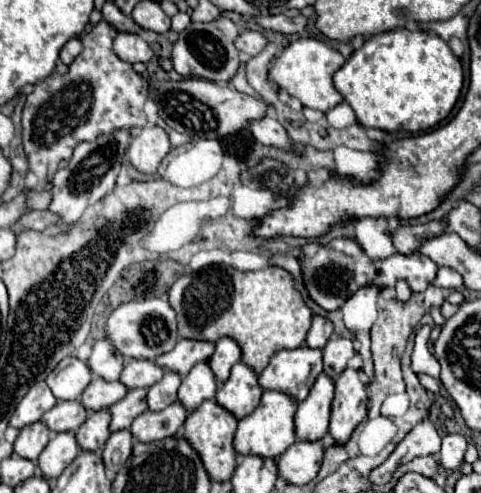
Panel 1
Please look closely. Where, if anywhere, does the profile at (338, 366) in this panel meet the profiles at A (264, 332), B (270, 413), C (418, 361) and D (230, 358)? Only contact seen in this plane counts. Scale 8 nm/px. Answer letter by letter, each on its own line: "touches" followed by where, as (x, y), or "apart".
A: apart
B: apart
C: apart
D: apart

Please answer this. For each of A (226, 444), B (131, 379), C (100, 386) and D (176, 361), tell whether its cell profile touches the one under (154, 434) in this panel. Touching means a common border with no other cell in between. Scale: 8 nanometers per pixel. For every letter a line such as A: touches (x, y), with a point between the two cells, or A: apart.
A: touches (183, 423)
B: apart
C: apart
D: apart

